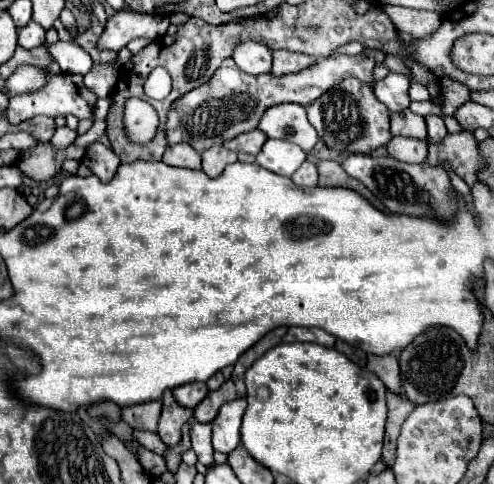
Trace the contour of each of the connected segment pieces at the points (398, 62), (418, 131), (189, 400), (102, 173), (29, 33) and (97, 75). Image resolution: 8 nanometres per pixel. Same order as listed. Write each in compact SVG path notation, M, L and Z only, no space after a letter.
M386 56L383 64L391 71L404 74L413 80L412 76L410 76L409 68L406 66L406 63L402 58L398 56Z
M410 108L402 112L390 114L390 132L392 136L410 136L410 138L426 138L426 120L414 114Z
M190 382L190 384L174 388L172 394L174 394L176 402L182 404L184 408L196 408L196 404L200 404L204 400L204 396L208 394L208 388L204 382Z
M94 142L86 148L86 156L82 158L82 162L92 170L92 174L96 174L102 182L110 182L120 166L118 154L102 144L102 142Z
M28 22L24 28L20 28L20 32L18 32L18 44L22 46L22 48L38 48L38 46L42 46L46 40L44 40L44 34L46 34L46 30L40 26L40 24L36 24L36 22Z
M96 64L92 72L88 72L84 76L84 84L88 88L92 88L92 92L98 96L98 98L106 98L108 92L112 90L112 84L110 84L110 78L114 76L116 68L110 66L110 64Z

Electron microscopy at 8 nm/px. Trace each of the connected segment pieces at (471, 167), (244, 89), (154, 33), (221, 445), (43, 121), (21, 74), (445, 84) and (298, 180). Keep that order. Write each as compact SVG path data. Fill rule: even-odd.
M470 130L458 134L446 134L442 142L428 140L428 160L430 166L450 166L468 186L478 182L478 140Z
M334 54L330 58L324 58L322 62L316 62L314 66L286 76L272 76L272 74L260 74L250 76L242 70L238 70L234 60L228 58L214 72L208 86L200 86L190 90L186 96L180 96L174 100L168 122L166 122L166 142L168 144L190 144L194 150L204 152L206 148L214 144L224 144L226 140L232 140L234 136L242 132L250 132L258 128L258 122L266 108L280 104L280 102L298 102L302 106L308 106L314 102L322 92L332 88L334 84L342 82L344 78L356 76L362 82L374 82L372 80L372 68L374 58L366 56L344 56Z
M116 12L112 18L108 18L106 28L96 44L98 50L120 50L118 52L118 66L126 64L130 60L132 52L124 48L132 38L150 38L158 40L166 34L170 26L168 16L154 16L154 14L144 14L144 12Z
M246 398L226 402L212 422L212 444L216 452L230 454L240 444L240 426L246 410Z
M34 116L34 118L30 118L30 120L24 120L22 124L16 124L16 126L12 126L12 132L20 132L20 130L24 130L24 132L30 132L32 136L36 136L38 140L42 140L42 142L48 142L50 138L52 138L52 134L54 134L54 118L48 118L48 116Z
M52 62L48 70L42 70L42 68L36 68L36 66L22 66L18 68L6 82L6 88L4 88L4 94L10 98L14 94L22 94L22 92L30 92L30 90L36 90L40 86L44 86L46 82L46 72L60 72L58 64Z
M444 76L440 80L440 86L442 86L442 94L444 94L444 108L442 108L444 116L452 116L460 104L470 100L470 90L450 76Z
M304 162L294 174L292 174L292 180L296 186L302 186L302 188L312 188L312 186L318 186L318 170L312 162Z

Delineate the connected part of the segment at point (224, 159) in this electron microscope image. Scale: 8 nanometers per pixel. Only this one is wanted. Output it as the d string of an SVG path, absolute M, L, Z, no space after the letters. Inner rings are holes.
M218 146L218 148L210 148L202 154L202 170L210 176L210 178L216 178L222 174L222 170L236 162L236 154L226 150L224 146Z

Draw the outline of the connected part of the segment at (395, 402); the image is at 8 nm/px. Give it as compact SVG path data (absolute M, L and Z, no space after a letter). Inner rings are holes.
M386 392L386 402L388 402L388 418L386 418L386 436L384 436L384 460L386 466L390 468L394 462L394 452L396 452L396 438L400 434L400 426L406 420L406 416L414 410L414 402L410 402L406 396L396 394L396 392Z

